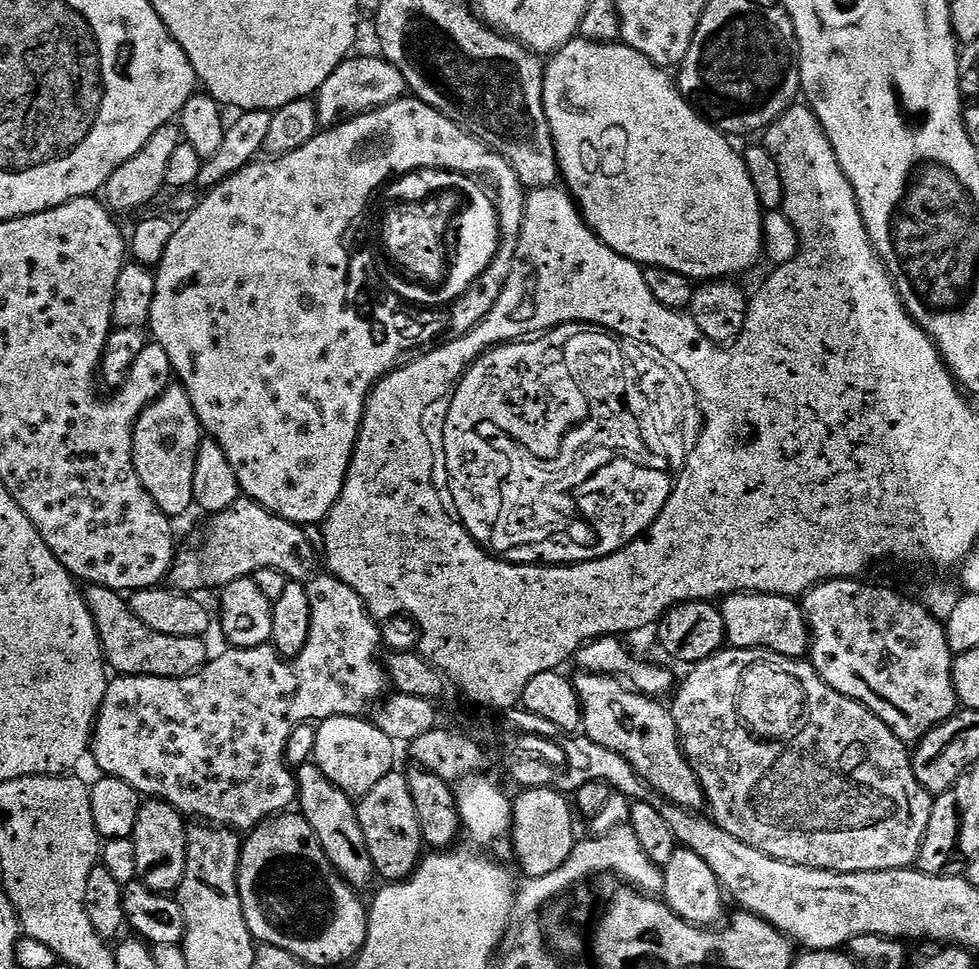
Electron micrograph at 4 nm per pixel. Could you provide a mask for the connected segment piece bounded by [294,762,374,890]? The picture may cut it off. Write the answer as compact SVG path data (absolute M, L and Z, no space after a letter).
M315 762L299 765L294 775L299 811L306 818L306 822L310 822L326 858L347 884L351 884L357 890L363 890L371 880L374 880L374 869L353 797L346 795L338 786L334 786L334 782L330 782L330 778L322 774L322 770Z

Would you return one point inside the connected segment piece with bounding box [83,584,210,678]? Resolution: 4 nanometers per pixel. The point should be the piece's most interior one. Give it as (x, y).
(130, 648)

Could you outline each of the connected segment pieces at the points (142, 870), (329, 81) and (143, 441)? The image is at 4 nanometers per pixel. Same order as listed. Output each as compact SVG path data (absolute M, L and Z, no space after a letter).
M145 799L141 803L138 822L130 838L134 842L134 854L138 858L136 875L139 883L155 892L175 893L186 870L188 828L185 817L165 800Z
M376 54L375 56L355 56L343 60L334 70L334 74L326 78L326 82L314 97L316 116L321 125L342 124L353 116L360 115L361 112L370 112L373 108L381 108L384 104L399 100L409 91L402 74L390 61Z
M170 386L156 401L136 419L136 429L132 435L132 461L134 470L142 486L154 498L154 502L169 518L184 516L194 508L194 466L198 462L198 450L202 439L202 429L198 414L190 402L188 392L182 386Z

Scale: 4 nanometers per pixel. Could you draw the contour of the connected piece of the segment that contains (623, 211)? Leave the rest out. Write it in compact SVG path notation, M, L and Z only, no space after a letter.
M574 38L565 48L558 49L549 60L552 61L547 61L543 69L545 118L550 122L550 134L556 144L560 176L567 179L565 185L576 200L581 215L604 244L636 264L674 270L696 282L738 276L738 273L750 269L761 260L764 251L764 217L754 182L750 182L750 174L744 165L743 155L739 151L735 152L732 149L733 141L709 123L680 93L677 81L673 77L671 80L668 77L671 75L665 69L629 44L600 44L596 40L583 38Z

